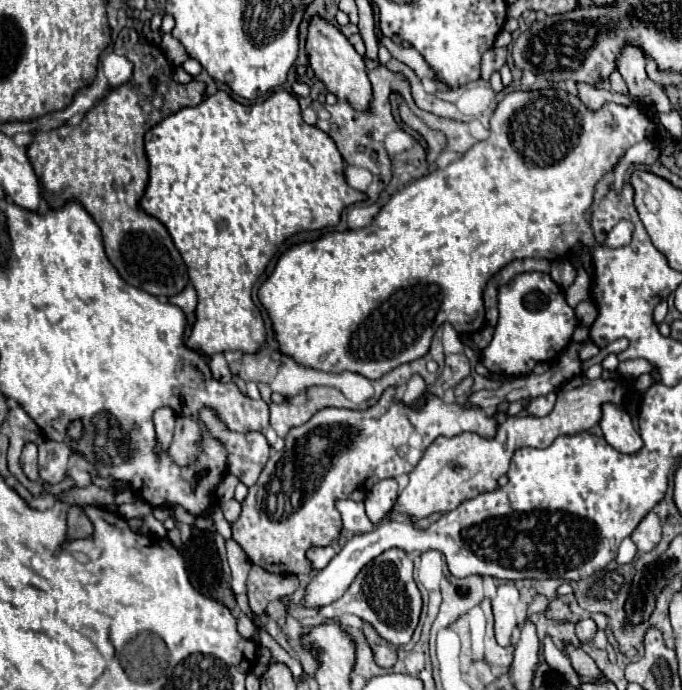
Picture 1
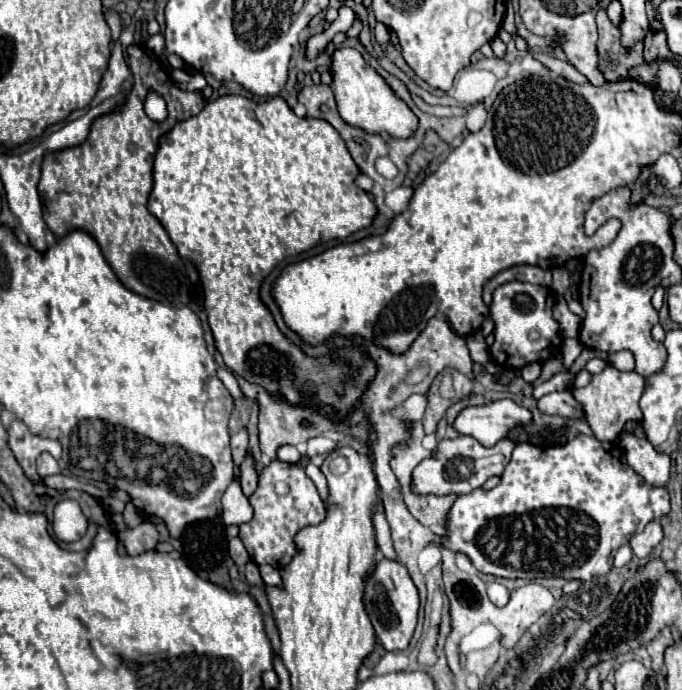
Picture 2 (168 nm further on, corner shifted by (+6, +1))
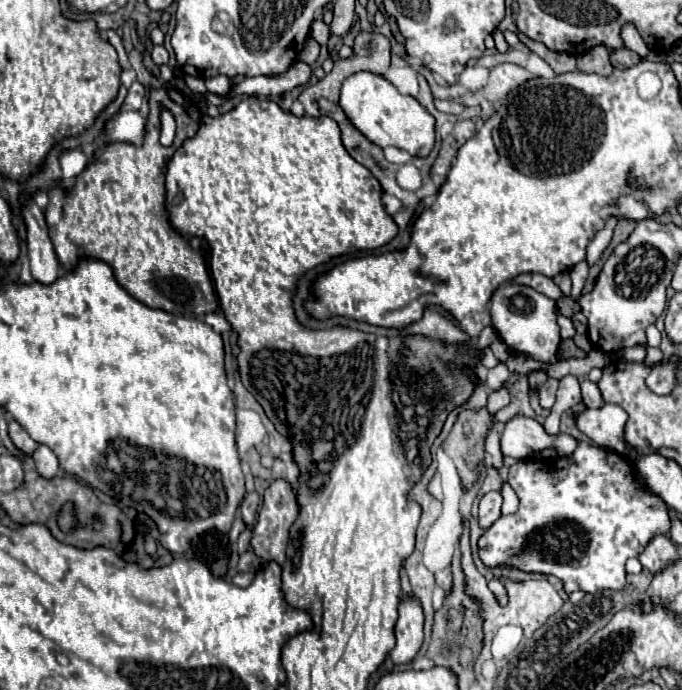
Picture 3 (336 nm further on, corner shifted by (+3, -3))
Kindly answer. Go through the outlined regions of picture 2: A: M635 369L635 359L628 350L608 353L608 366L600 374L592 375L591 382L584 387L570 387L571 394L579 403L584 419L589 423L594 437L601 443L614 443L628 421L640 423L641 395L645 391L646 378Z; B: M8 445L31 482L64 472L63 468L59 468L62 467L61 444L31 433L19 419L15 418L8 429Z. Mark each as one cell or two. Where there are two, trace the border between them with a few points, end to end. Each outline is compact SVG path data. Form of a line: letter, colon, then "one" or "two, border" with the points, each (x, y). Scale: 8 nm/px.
A: two, border (608, 365), (610, 364), (621, 371), (633, 371)
B: two, border (60, 462), (48, 451), (43, 451), (35, 459), (35, 470), (40, 479)

